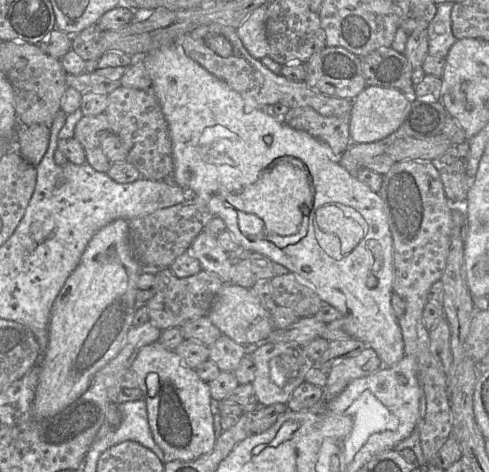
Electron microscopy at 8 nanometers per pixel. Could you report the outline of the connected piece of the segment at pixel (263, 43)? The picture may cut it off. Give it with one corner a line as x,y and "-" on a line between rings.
268,4
256,8
237,28
237,34
249,54
261,59
269,55
266,36

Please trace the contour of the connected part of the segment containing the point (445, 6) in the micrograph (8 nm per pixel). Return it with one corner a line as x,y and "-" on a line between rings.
455,2
438,4
437,13
428,26
428,54
446,58
456,42
452,32
451,10

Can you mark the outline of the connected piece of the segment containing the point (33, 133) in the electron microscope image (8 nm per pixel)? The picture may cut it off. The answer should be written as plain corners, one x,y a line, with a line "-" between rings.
33,124
27,127
20,127
17,135
17,145
12,150
17,150
29,163
37,166
45,155
50,138
50,127
44,124

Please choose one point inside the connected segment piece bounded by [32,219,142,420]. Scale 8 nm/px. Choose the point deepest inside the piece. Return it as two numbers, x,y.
90,318

